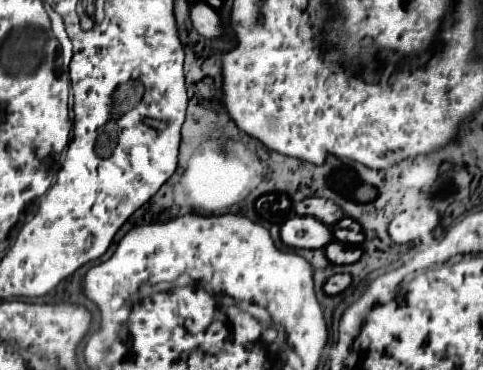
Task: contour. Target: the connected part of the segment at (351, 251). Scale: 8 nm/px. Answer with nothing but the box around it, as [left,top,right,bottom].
[325,242,361,264]

